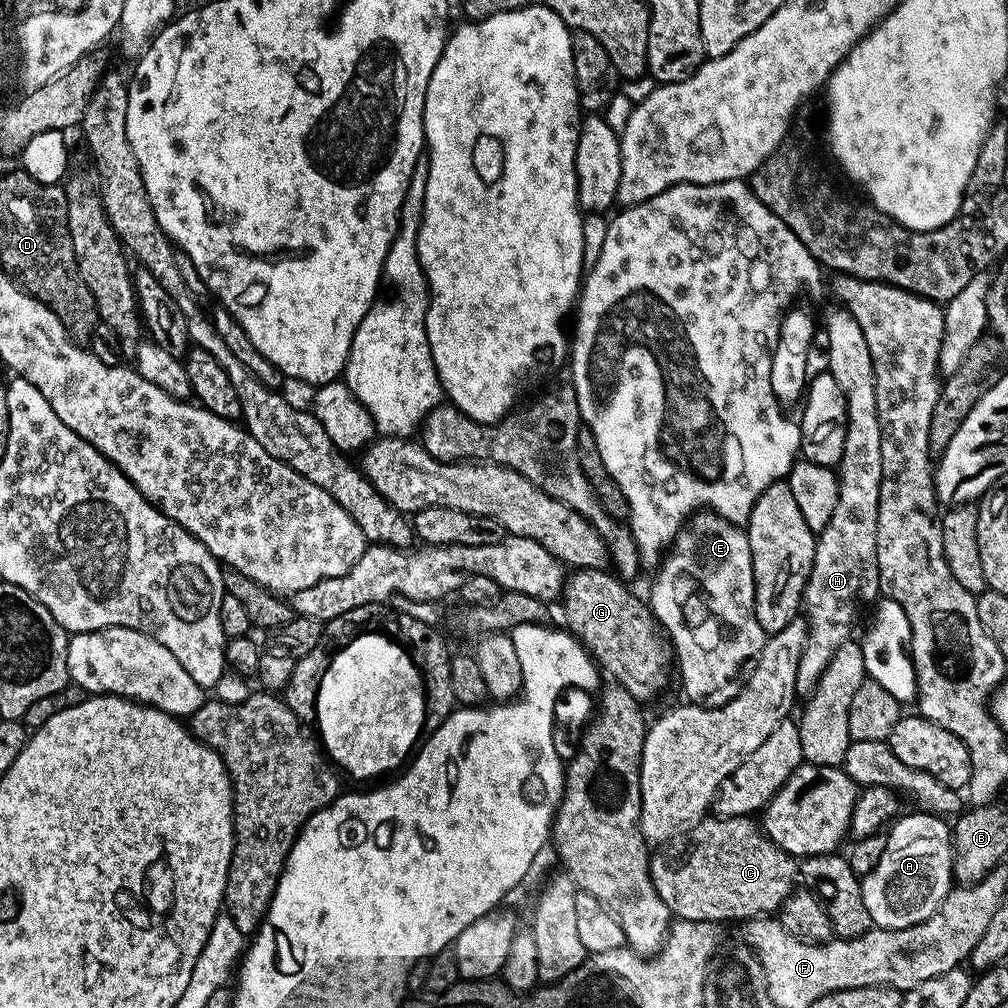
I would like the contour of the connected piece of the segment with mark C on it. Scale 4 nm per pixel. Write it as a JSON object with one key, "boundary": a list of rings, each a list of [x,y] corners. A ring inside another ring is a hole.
{"boundary":[[[752,816],[708,819],[701,819],[691,829],[692,841],[685,846],[681,856],[664,856],[661,860],[651,861],[652,881],[658,890],[658,898],[666,902],[673,917],[682,920],[743,921],[745,918],[779,913],[783,909],[784,900],[798,884],[798,864],[794,857],[778,847],[757,821],[755,824]]]}

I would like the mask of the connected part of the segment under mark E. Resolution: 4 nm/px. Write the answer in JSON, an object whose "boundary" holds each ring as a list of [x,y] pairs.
{"boundary":[[[694,512],[672,541],[670,551],[661,559],[658,571],[660,573],[652,584],[650,607],[652,615],[663,626],[673,644],[680,684],[688,695],[685,697],[701,708],[720,708],[736,696],[738,688],[732,685],[732,679],[748,659],[749,663],[760,655],[766,639],[762,626],[758,626],[754,606],[754,570],[747,531],[741,525],[722,518],[718,512]]]}

